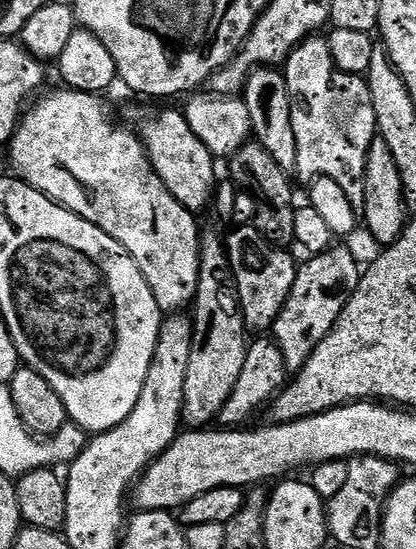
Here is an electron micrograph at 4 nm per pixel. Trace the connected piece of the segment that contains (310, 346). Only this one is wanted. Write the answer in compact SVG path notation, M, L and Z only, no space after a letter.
M331 246L318 256L310 256L307 261L307 264L295 276L293 273L292 283L286 293L286 301L280 310L280 314L275 318L272 329L272 339L284 354L286 371L290 374L296 374L300 371L304 362L308 362L312 350L316 350L316 346L320 346L322 339L336 326L344 306L350 301L354 291L358 289L360 279L360 267L358 268L353 254L346 248Z

